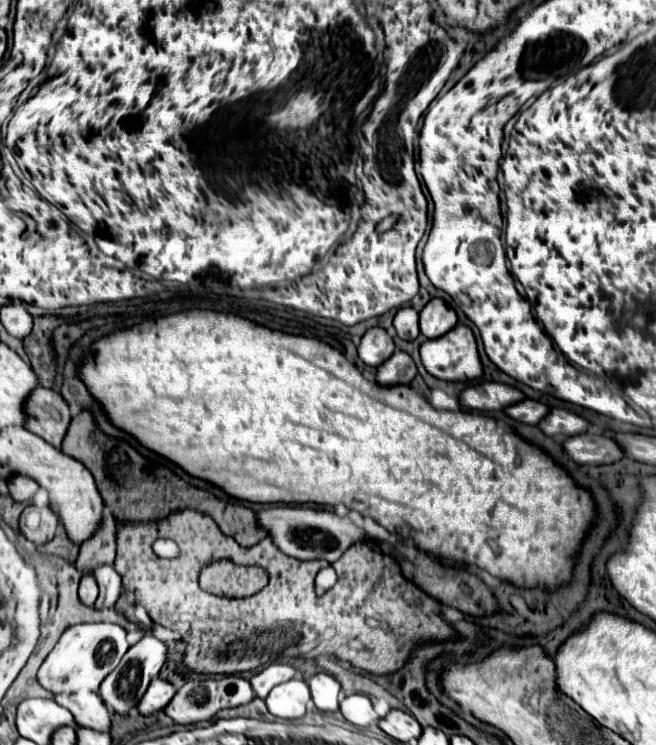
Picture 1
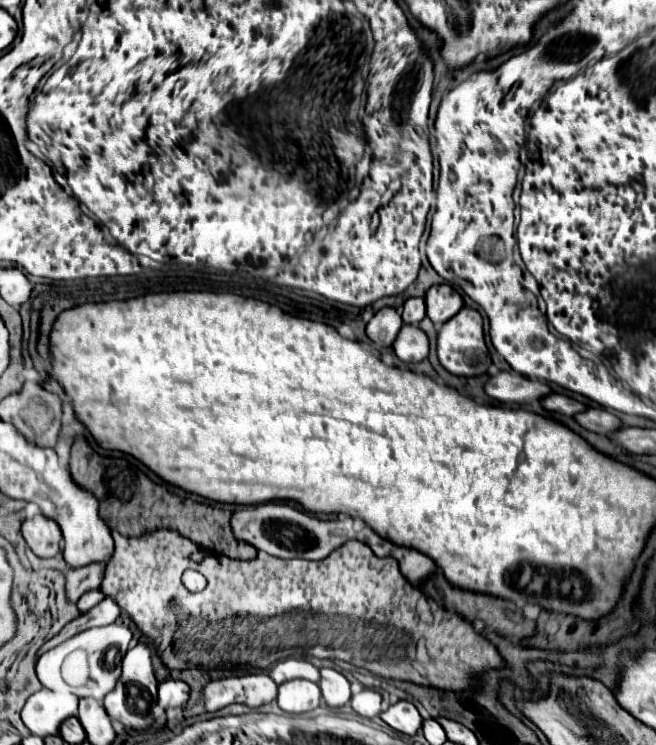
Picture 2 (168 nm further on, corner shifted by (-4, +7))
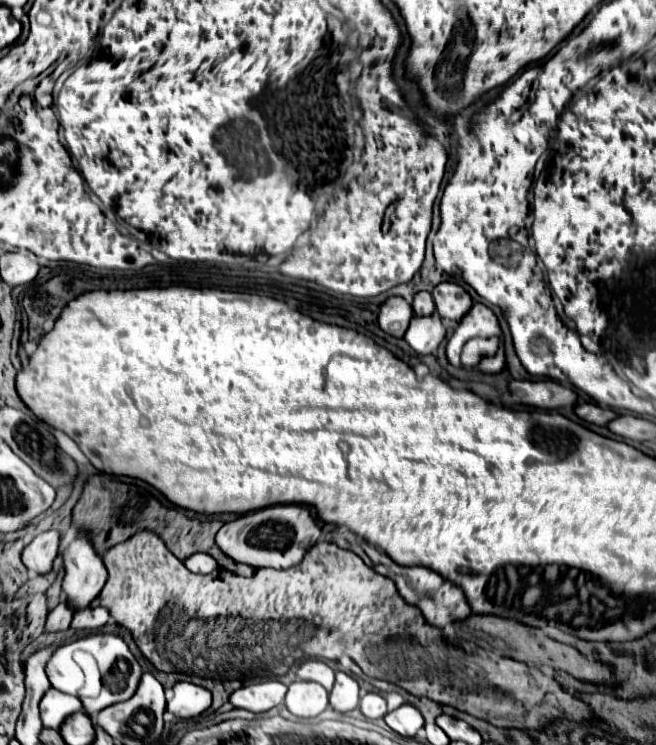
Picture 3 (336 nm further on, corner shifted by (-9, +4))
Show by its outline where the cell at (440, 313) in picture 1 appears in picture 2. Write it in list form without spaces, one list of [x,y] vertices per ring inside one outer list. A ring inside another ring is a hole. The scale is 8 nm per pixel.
[[[435,285],[425,295],[427,305],[427,317],[433,321],[435,327],[441,327],[445,321],[449,321],[453,315],[459,313],[463,307],[461,295],[451,285]]]

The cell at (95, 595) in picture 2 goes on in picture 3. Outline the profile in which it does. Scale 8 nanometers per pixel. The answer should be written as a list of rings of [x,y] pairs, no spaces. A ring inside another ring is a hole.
[[[88,608],[88,610],[80,610],[74,614],[70,628],[74,630],[90,630],[90,628],[100,628],[108,622],[108,610],[104,608]]]

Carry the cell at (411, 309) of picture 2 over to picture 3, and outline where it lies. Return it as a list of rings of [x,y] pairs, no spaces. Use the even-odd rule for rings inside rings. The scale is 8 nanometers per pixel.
[[[426,290],[418,292],[418,294],[414,296],[412,308],[414,308],[416,316],[430,316],[430,314],[436,310],[434,300],[432,300],[432,294],[430,294],[430,292],[426,292]]]

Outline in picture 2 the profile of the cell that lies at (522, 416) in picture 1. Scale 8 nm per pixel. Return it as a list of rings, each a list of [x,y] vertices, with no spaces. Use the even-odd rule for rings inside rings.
[[[549,393],[541,399],[541,405],[549,413],[561,413],[561,415],[573,415],[573,411],[583,411],[585,405],[559,393]]]

